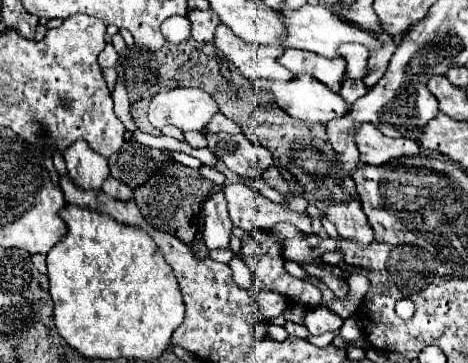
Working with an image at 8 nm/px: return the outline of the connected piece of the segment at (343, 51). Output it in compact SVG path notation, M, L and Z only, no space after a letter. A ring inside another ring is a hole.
M345 44L337 50L337 54L345 60L345 78L351 80L361 80L369 74L367 60L369 60L369 50L361 44Z

